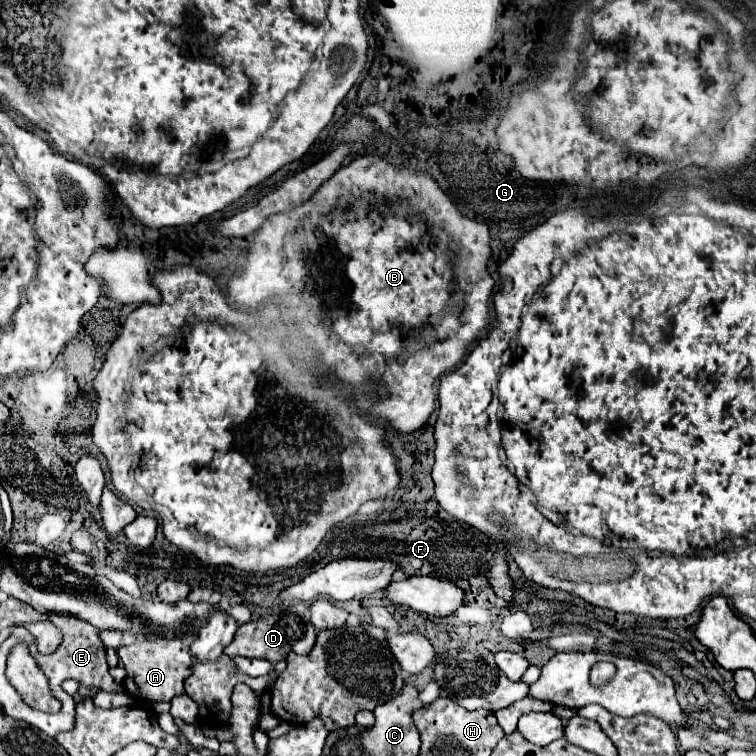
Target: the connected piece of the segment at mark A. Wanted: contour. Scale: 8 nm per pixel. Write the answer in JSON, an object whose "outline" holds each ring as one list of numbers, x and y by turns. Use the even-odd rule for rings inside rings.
{"outline":[[145,639,133,645,119,647,117,655,127,671,123,687,131,697,157,703,157,701,171,701,173,697,185,693,183,681,191,675,193,659,189,655,189,647,181,639,171,639,171,641]]}

